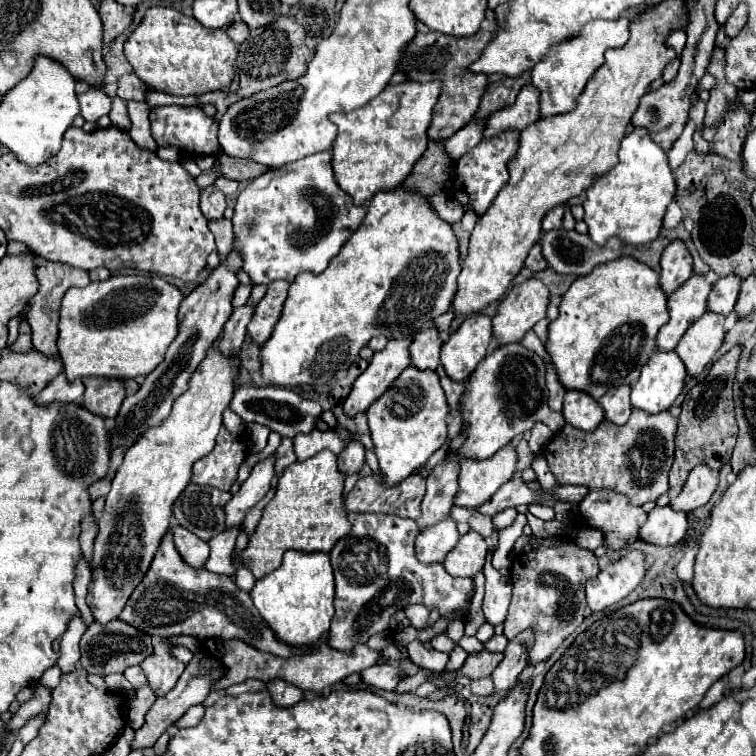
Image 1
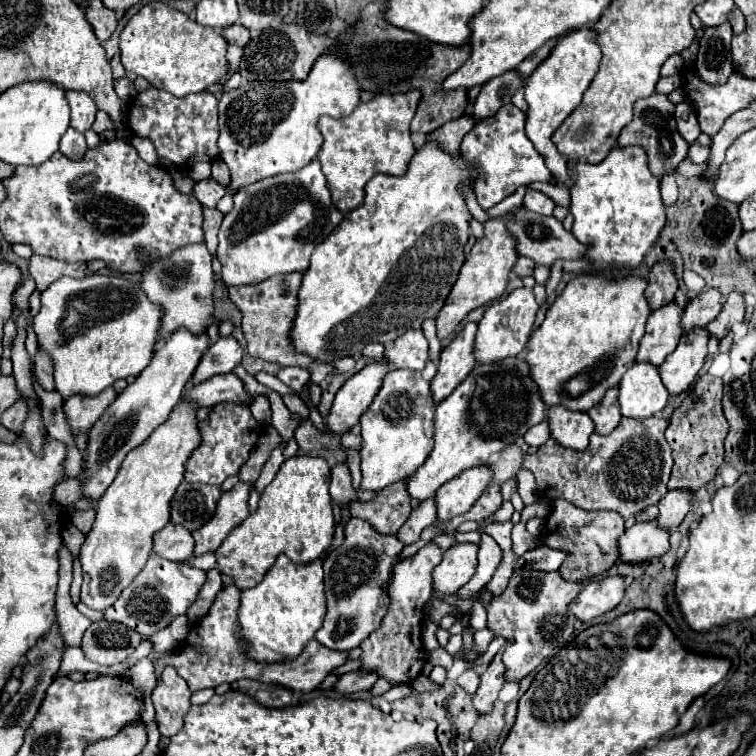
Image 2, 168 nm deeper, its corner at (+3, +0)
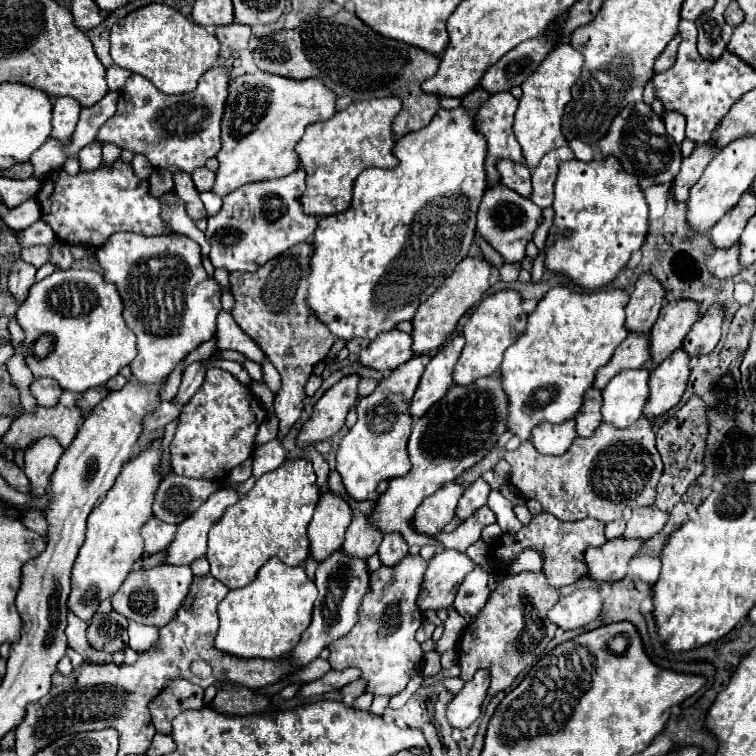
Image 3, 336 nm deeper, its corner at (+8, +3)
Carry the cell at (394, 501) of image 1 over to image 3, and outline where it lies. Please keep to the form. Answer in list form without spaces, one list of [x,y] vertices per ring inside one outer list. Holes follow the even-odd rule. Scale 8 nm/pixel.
[[[354,513],[352,523],[346,531],[346,541],[342,543],[344,555],[352,559],[368,559],[378,551],[382,543],[382,533],[368,523],[368,517],[362,513]]]

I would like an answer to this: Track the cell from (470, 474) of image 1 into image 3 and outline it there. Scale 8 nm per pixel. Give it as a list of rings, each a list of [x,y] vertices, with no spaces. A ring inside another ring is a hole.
[[[446,483],[440,491],[424,499],[424,503],[416,509],[414,515],[414,531],[424,533],[424,535],[436,535],[444,529],[446,523],[452,521],[458,499],[462,497],[464,487],[458,483]]]

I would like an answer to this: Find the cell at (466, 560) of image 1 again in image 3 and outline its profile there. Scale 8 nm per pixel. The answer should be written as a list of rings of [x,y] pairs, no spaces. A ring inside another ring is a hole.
[[[444,549],[438,555],[434,555],[428,563],[416,601],[420,611],[448,609],[454,603],[460,583],[474,567],[476,563],[460,551]]]

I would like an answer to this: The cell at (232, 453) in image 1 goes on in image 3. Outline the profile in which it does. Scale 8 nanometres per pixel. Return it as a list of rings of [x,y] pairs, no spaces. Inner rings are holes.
[[[210,367],[202,387],[184,405],[174,439],[170,443],[172,471],[184,477],[218,481],[252,455],[258,425],[268,417],[252,391],[232,373]]]

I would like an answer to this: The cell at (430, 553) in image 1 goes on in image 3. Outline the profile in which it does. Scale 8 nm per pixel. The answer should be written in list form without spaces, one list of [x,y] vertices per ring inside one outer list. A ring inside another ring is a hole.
[[[406,555],[396,567],[380,567],[378,571],[374,571],[370,575],[370,589],[368,595],[364,595],[362,605],[360,605],[360,619],[358,623],[352,627],[352,631],[332,643],[328,643],[326,649],[330,649],[330,657],[328,663],[332,669],[336,671],[344,671],[348,667],[356,667],[360,669],[360,679],[366,681],[366,691],[372,695],[396,695],[400,693],[406,683],[410,681],[410,677],[414,677],[416,673],[420,673],[420,663],[422,663],[422,649],[420,643],[416,641],[416,631],[422,625],[422,613],[416,605],[416,597],[420,591],[420,583],[426,571],[426,561],[416,555],[410,557]]]

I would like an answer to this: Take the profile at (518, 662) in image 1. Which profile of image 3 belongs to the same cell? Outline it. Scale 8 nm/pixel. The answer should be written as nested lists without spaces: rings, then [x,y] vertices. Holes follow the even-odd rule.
[[[476,671],[474,679],[466,681],[462,691],[454,695],[454,699],[446,707],[446,719],[454,729],[466,729],[480,717],[488,685],[488,671]]]

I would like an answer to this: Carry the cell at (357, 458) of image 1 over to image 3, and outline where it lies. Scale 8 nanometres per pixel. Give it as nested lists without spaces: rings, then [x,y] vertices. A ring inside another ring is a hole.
[[[324,493],[318,501],[314,519],[308,527],[310,559],[322,563],[324,559],[328,559],[328,555],[338,551],[340,543],[344,543],[344,533],[350,521],[352,509],[348,501],[340,495]]]

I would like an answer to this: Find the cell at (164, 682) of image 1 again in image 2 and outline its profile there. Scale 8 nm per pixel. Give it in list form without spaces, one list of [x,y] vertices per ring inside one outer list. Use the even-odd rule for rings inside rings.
[[[165,666],[153,690],[153,704],[157,712],[155,720],[159,724],[161,736],[171,738],[181,730],[183,718],[191,706],[189,698],[191,698],[191,690],[187,682],[177,674],[173,666]]]

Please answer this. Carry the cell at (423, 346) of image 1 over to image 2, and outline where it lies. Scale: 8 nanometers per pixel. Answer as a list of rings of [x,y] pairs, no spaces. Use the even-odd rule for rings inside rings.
[[[409,330],[401,338],[395,340],[391,350],[385,350],[385,360],[393,368],[407,368],[407,370],[421,370],[427,358],[427,340],[423,330]]]

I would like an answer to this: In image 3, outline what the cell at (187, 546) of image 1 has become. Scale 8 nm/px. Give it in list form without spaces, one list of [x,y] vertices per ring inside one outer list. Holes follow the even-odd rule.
[[[152,517],[148,523],[144,523],[144,529],[140,533],[144,539],[144,551],[148,555],[154,555],[154,553],[160,553],[168,547],[168,543],[176,535],[176,527]]]

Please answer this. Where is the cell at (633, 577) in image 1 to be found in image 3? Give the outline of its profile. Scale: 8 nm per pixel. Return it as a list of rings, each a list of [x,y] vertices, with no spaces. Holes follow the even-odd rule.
[[[578,589],[566,597],[560,597],[560,601],[548,611],[548,619],[564,631],[580,629],[588,623],[592,623],[602,609],[602,597],[598,589]]]

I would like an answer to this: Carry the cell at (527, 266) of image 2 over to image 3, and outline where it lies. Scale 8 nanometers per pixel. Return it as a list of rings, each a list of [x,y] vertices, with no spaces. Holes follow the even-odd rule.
[[[504,263],[500,267],[500,279],[502,281],[516,281],[518,279],[518,273],[520,273],[520,263]]]

